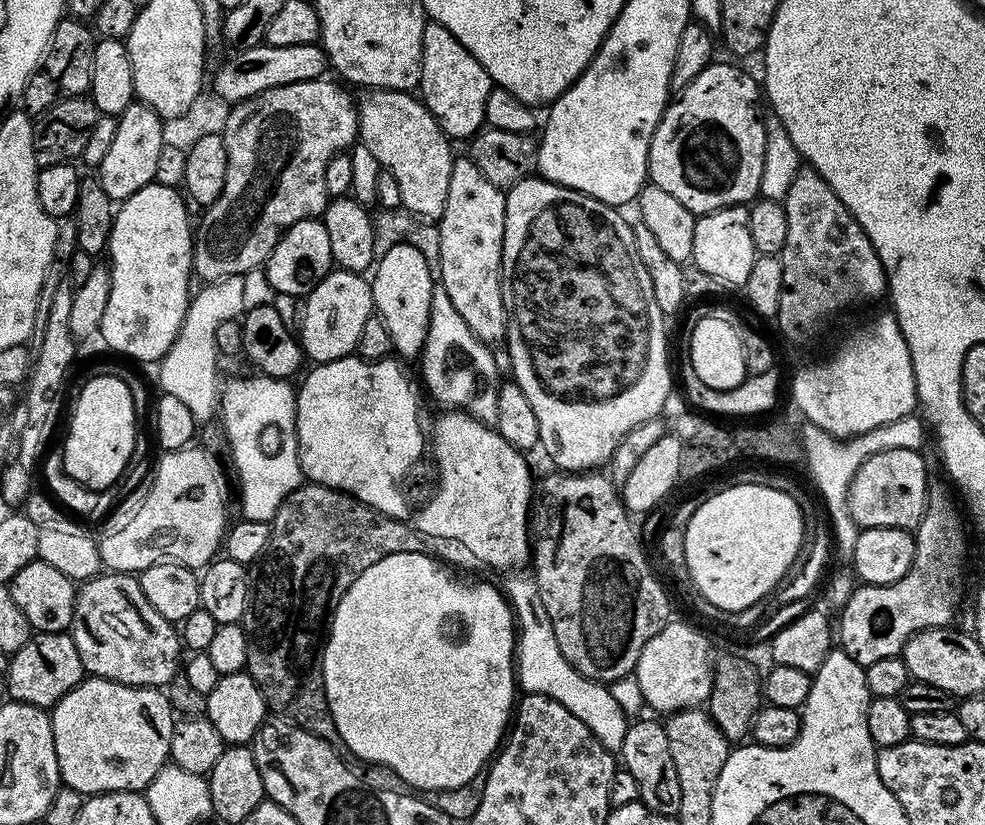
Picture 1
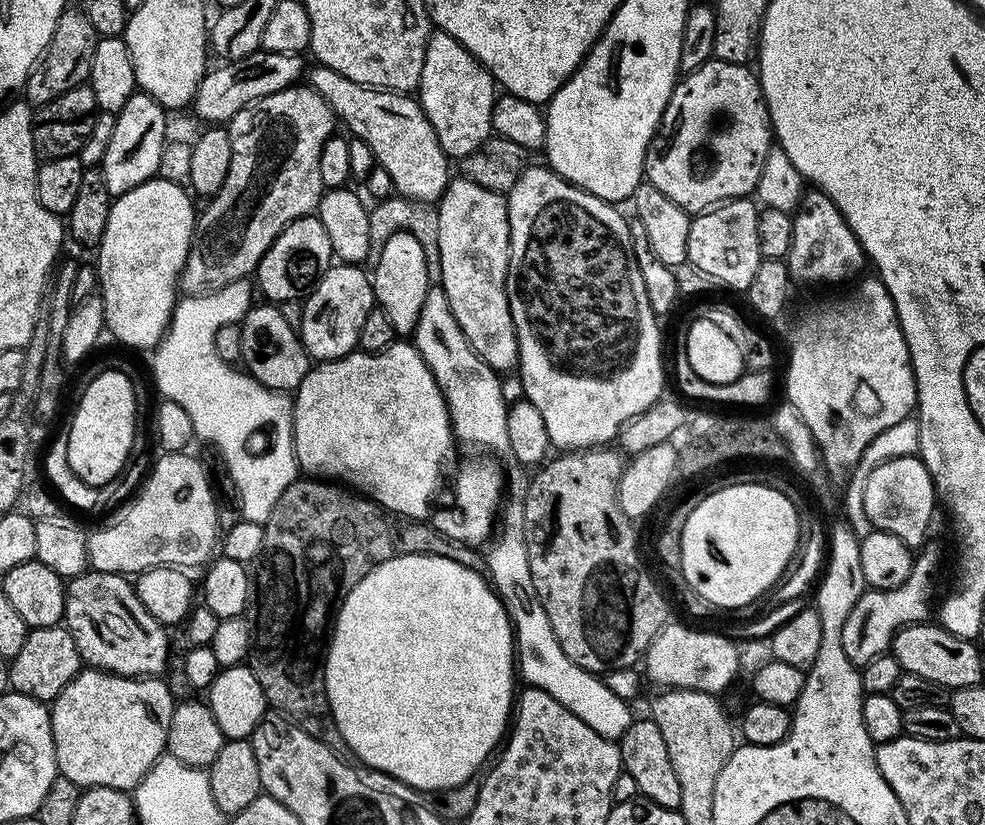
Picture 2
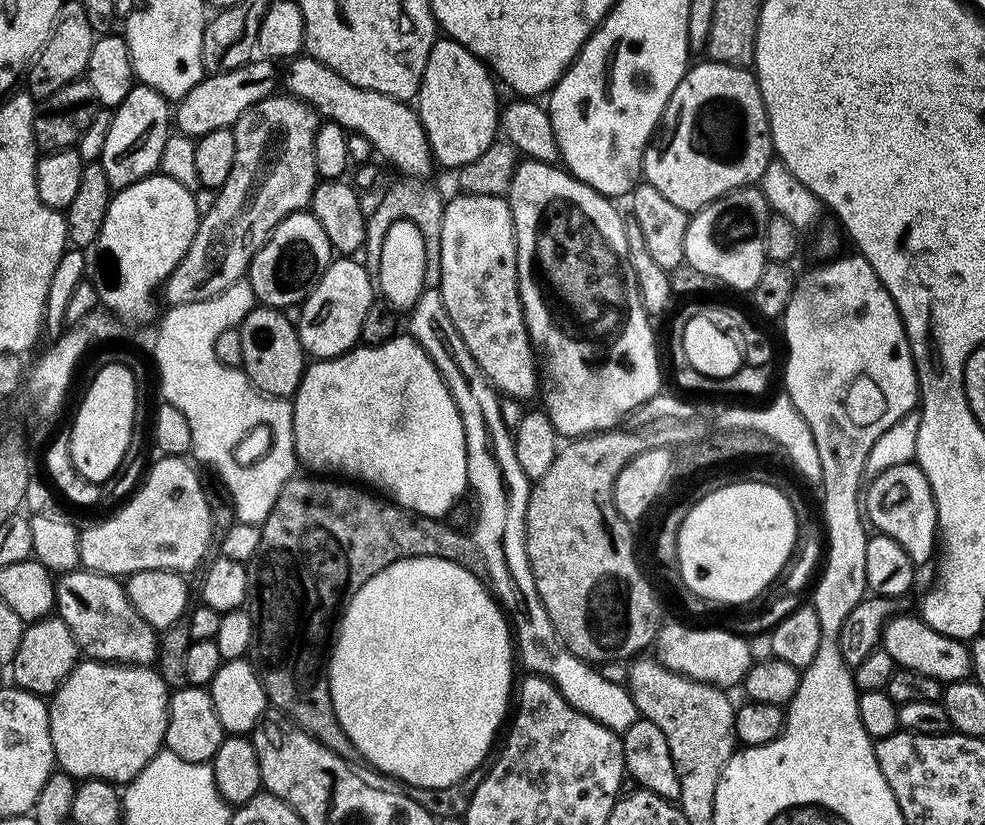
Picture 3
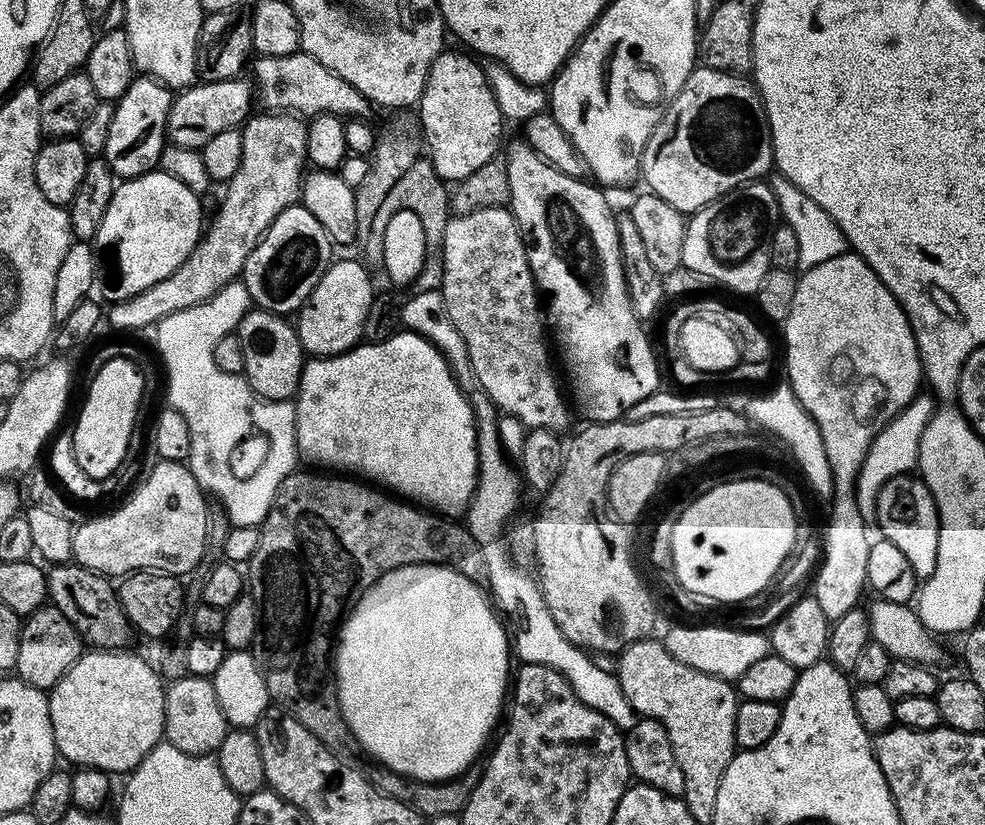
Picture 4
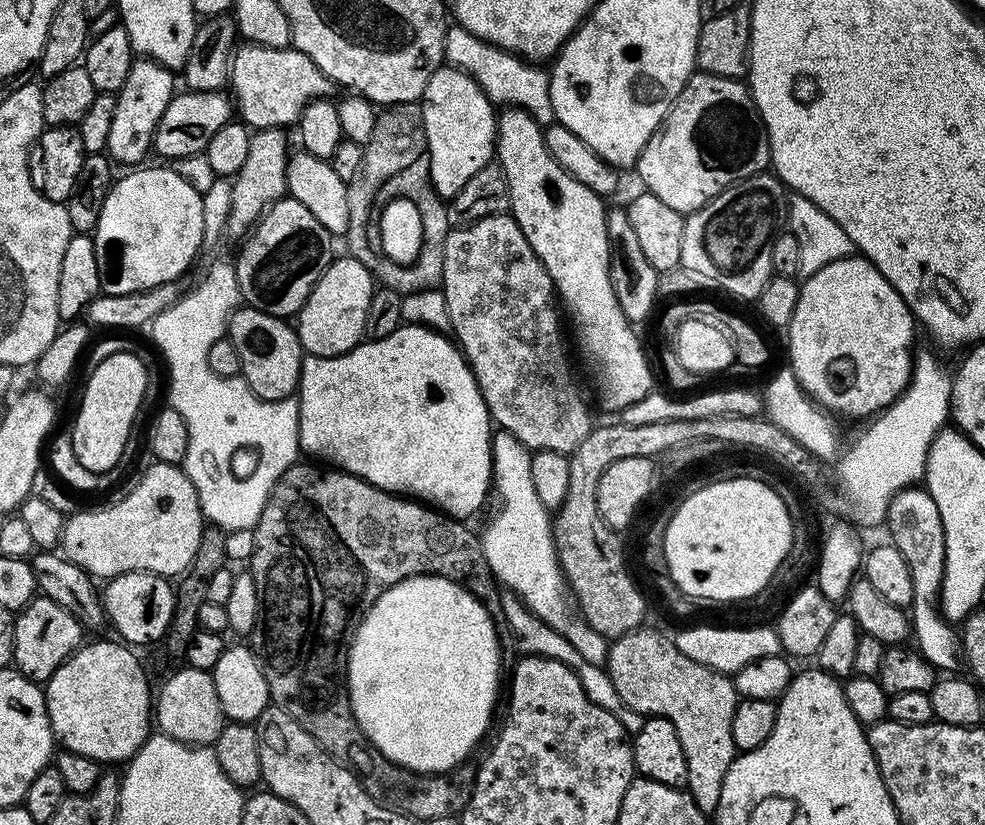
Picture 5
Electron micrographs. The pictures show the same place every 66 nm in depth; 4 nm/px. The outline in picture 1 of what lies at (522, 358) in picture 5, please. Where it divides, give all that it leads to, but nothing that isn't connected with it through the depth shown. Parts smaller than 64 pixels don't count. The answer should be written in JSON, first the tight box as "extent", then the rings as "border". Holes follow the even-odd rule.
{"extent":[438,158,508,346],"border":[[[470,158],[453,159],[450,170],[450,190],[446,190],[446,210],[442,210],[438,221],[441,236],[441,278],[438,282],[446,290],[446,294],[450,294],[450,302],[454,302],[454,310],[458,310],[458,314],[462,314],[466,326],[470,326],[470,330],[474,330],[476,337],[489,346],[496,346],[499,340],[501,343],[508,335],[508,319],[506,318],[506,306],[502,302],[502,278],[500,277],[502,250],[504,249],[504,219],[506,218],[504,198],[505,193],[498,186],[494,186],[494,182],[490,182],[486,178],[486,174],[482,174],[482,170],[478,170],[478,166]]]}

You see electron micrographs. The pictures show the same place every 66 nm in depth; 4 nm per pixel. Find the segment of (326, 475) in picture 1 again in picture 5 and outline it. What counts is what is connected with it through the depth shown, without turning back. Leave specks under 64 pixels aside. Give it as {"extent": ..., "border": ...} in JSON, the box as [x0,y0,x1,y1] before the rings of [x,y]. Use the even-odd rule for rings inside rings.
{"extent":[298,324,494,522],"border":[[[408,324],[407,326],[401,326],[394,334],[390,334],[386,338],[381,340],[368,340],[367,342],[361,342],[356,345],[355,348],[351,348],[346,354],[341,356],[308,356],[305,359],[302,370],[300,371],[300,387],[298,389],[298,399],[300,402],[300,447],[305,453],[309,452],[309,457],[315,458],[320,462],[327,462],[331,467],[338,468],[343,471],[349,472],[353,478],[357,481],[373,484],[378,486],[382,490],[387,492],[395,492],[397,494],[407,494],[409,497],[415,498],[417,501],[423,502],[441,512],[445,516],[451,516],[461,522],[467,521],[467,516],[472,516],[480,507],[484,504],[484,499],[488,496],[488,488],[493,487],[494,481],[492,478],[492,434],[494,431],[494,425],[492,422],[492,415],[488,413],[488,407],[486,402],[482,398],[482,390],[478,386],[478,382],[474,378],[472,368],[465,360],[463,352],[460,351],[455,339],[449,338],[445,333],[437,332],[434,328],[426,328],[418,324]]]}

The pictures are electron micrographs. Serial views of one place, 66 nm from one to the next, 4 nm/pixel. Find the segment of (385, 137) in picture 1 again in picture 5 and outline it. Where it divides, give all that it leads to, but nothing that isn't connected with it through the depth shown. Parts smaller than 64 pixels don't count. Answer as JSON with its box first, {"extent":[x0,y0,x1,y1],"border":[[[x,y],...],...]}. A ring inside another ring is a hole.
{"extent":[230,42,334,129],"border":[[[244,42],[232,54],[230,92],[239,119],[249,129],[287,129],[288,124],[299,125],[302,110],[306,110],[308,103],[331,97],[332,91],[334,85],[330,77],[322,74],[306,54],[291,46],[267,48]]]}

